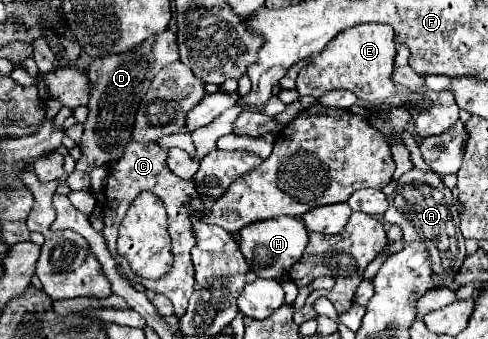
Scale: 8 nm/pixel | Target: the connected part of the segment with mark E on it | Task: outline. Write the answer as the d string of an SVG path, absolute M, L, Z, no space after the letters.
M356 25L338 33L318 55L312 55L310 63L300 71L296 79L296 89L300 95L320 97L328 89L350 89L358 95L366 107L380 107L390 101L396 87L390 79L396 55L396 41L390 25Z

